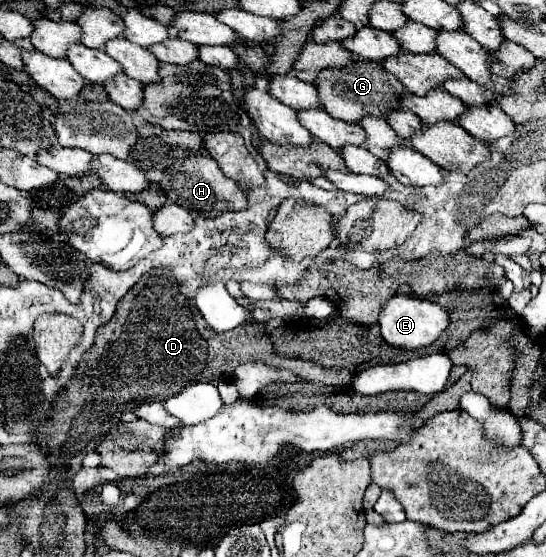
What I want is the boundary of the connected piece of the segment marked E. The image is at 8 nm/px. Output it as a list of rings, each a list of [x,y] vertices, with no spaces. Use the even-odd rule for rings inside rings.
[[[397,293],[383,305],[379,313],[379,325],[381,325],[381,335],[387,343],[403,349],[419,349],[431,345],[445,331],[445,327],[449,325],[449,315],[441,305],[429,299]]]

